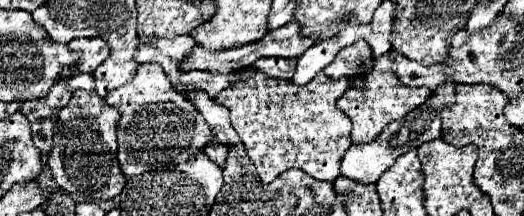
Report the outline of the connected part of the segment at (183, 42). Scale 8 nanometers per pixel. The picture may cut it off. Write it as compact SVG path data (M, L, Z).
M182 35L182 37L176 37L172 41L150 39L148 43L140 43L136 61L162 65L168 79L176 85L176 79L180 79L180 75L182 75L178 69L178 63L188 51L192 51L192 47L196 47L196 41L190 35Z

